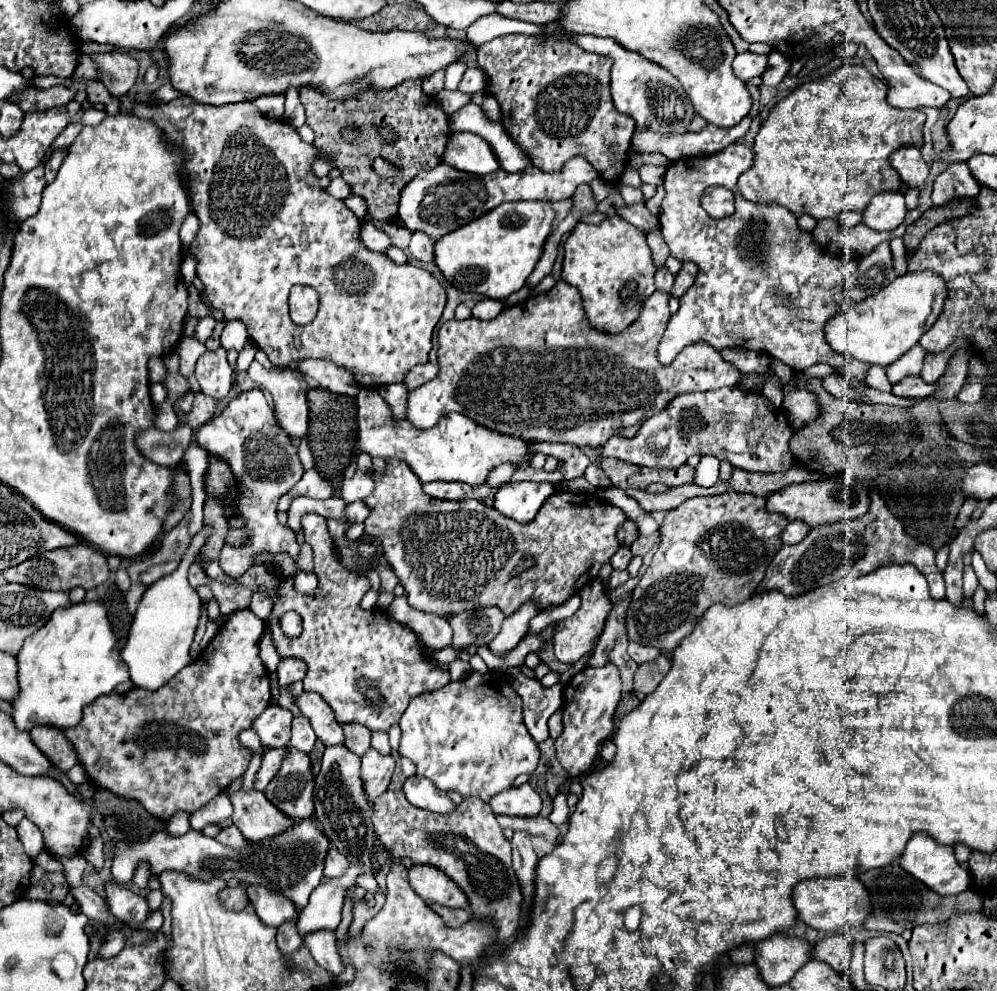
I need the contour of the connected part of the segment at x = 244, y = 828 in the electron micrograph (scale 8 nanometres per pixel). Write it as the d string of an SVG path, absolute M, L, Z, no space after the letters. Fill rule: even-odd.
M237 791L229 795L233 803L233 825L253 843L277 837L295 827L295 819L279 811L263 793Z

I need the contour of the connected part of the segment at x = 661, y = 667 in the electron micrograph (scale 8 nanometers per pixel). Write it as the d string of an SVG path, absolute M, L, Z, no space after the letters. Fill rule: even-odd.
M659 655L651 663L639 665L639 669L635 671L635 691L645 695L651 693L661 683L661 679L669 673L669 669L671 669L671 661L665 655Z

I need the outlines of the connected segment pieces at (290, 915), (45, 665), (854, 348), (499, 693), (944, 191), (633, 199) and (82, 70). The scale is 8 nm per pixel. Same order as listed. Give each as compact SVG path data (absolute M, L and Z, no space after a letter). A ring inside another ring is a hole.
M249 885L247 897L249 897L249 903L255 907L257 915L263 919L265 925L279 927L283 923L295 923L299 919L297 907L287 897L283 897L281 893L269 891L267 887Z
M81 601L69 607L57 607L49 621L31 637L25 639L19 661L19 695L13 701L13 723L21 731L29 731L33 725L53 725L59 729L73 727L81 721L83 709L97 697L111 693L117 685L129 681L127 665L121 659L119 639L113 633L107 609L99 601Z
M905 273L891 285L863 301L849 301L825 325L825 339L833 351L855 357L867 365L887 367L907 349L917 345L919 337L931 329L947 297L943 279L933 273Z
M469 673L465 679L451 681L435 693L423 693L413 697L401 721L401 745L399 755L415 763L417 775L429 779L443 791L459 791L465 799L477 797L489 801L495 793L511 787L513 779L521 773L533 773L539 761L539 747L523 723L523 705L511 685L507 673Z
M951 163L933 181L933 205L943 205L957 197L975 197L979 193L979 181L969 171L967 163Z
M621 187L621 195L623 195L623 199L625 199L625 203L627 205L631 205L631 203L647 203L647 199L643 197L643 193L641 193L641 189L633 189L633 187Z
M83 55L83 59L81 59L81 63L79 63L78 67L74 71L72 79L74 81L78 79L99 80L97 77L97 69L95 67L95 63L91 61L89 55Z

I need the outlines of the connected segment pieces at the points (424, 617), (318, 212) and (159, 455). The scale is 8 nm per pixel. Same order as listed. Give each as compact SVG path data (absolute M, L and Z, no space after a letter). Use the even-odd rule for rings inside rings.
M405 595L395 597L387 607L387 613L397 623L411 629L429 649L443 649L443 645L451 645L451 625L433 613L419 613L417 609L411 609Z
M175 99L175 101L161 101L161 103L137 103L133 107L133 113L143 117L143 119L151 119L155 121L155 125L159 125L163 129L163 133L167 133L167 137L181 145L185 149L185 171L189 175L189 193L191 193L191 207L195 211L195 215L201 221L201 229L195 237L195 241L191 243L191 251L195 253L195 257L199 259L197 265L197 277L205 287L207 297L211 299L213 307L223 311L225 321L231 319L241 319L247 325L249 337L257 343L259 349L263 349L269 357L269 361L273 365L289 365L291 361L299 361L299 359L331 359L337 365L343 365L347 369L353 371L355 381L361 387L377 387L377 385L389 385L389 383L401 383L405 373L419 363L427 361L427 355L431 351L431 337L433 337L433 329L437 325L437 321L441 319L443 307L445 307L445 289L443 285L423 267L415 267L415 265L395 265L393 261L389 261L383 253L371 253L369 249L363 249L361 241L359 241L359 219L345 207L345 203L341 199L331 197L325 189L319 187L319 177L313 173L313 165L315 161L321 157L319 149L315 145L305 143L299 133L295 131L295 127L291 127L289 123L283 123L283 119L267 119L257 107L253 107L251 103L229 103L229 105L203 105L191 99ZM293 285L307 285L313 287L319 293L319 313L317 317L301 327L295 325L289 317L289 293Z
M177 411L177 417L181 425L175 431L151 428L137 434L137 447L141 449L141 453L159 465L173 467L181 463L187 447L193 441L193 429L185 423L187 413Z

